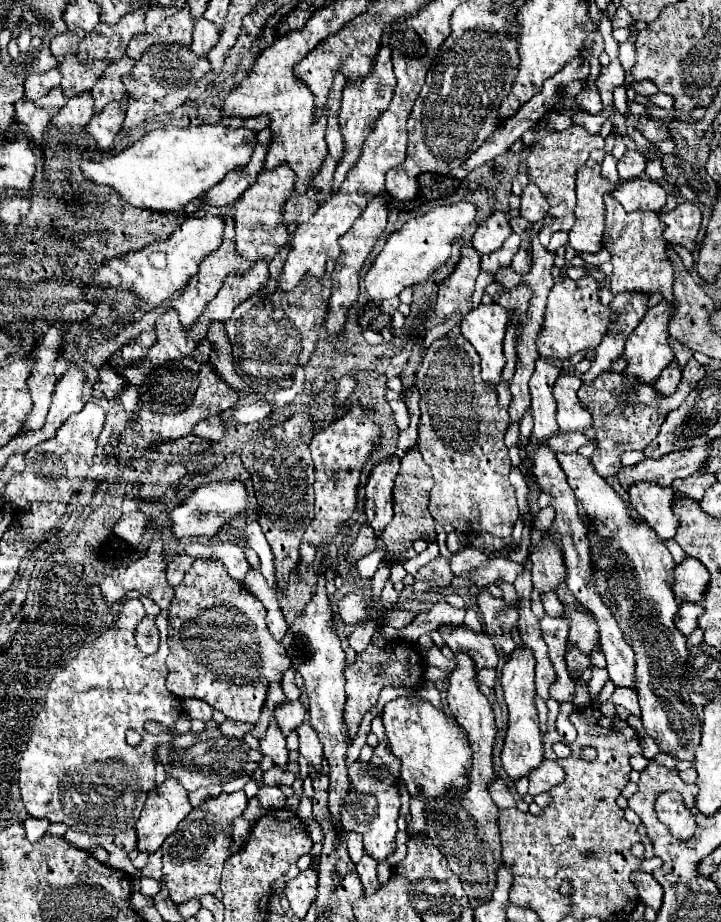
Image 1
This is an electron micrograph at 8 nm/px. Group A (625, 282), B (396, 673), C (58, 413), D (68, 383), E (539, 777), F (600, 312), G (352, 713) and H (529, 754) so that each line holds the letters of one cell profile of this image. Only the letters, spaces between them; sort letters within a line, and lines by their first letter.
A
B G
C D
E
F
H

